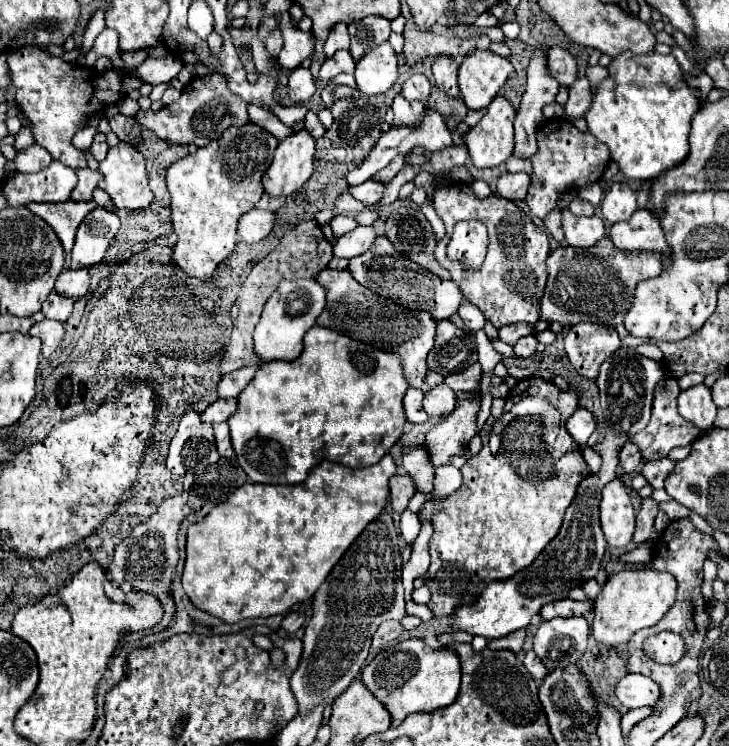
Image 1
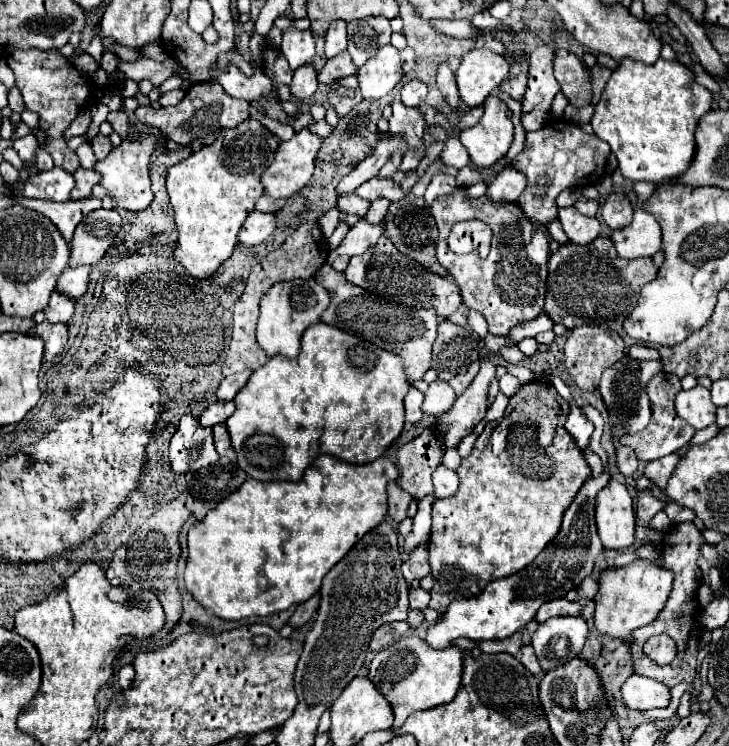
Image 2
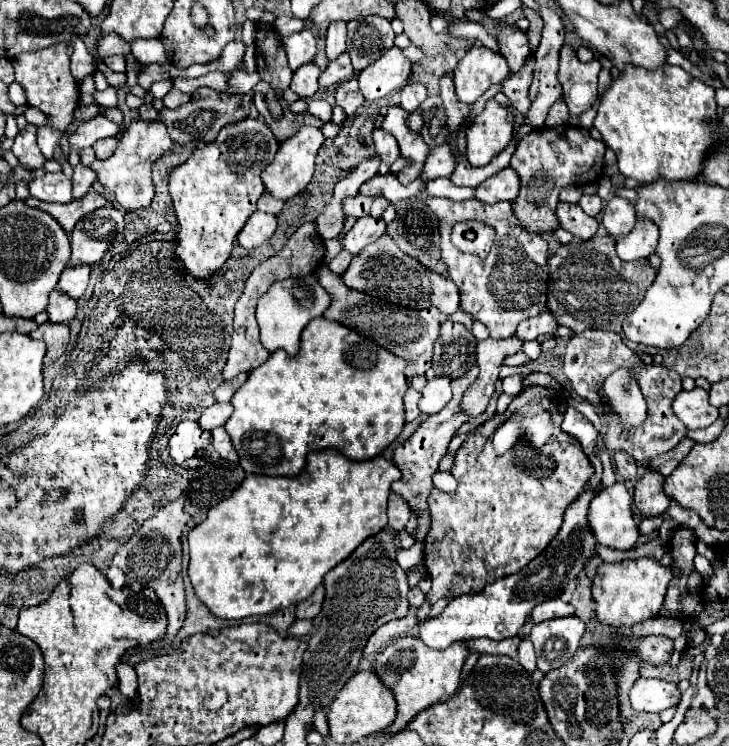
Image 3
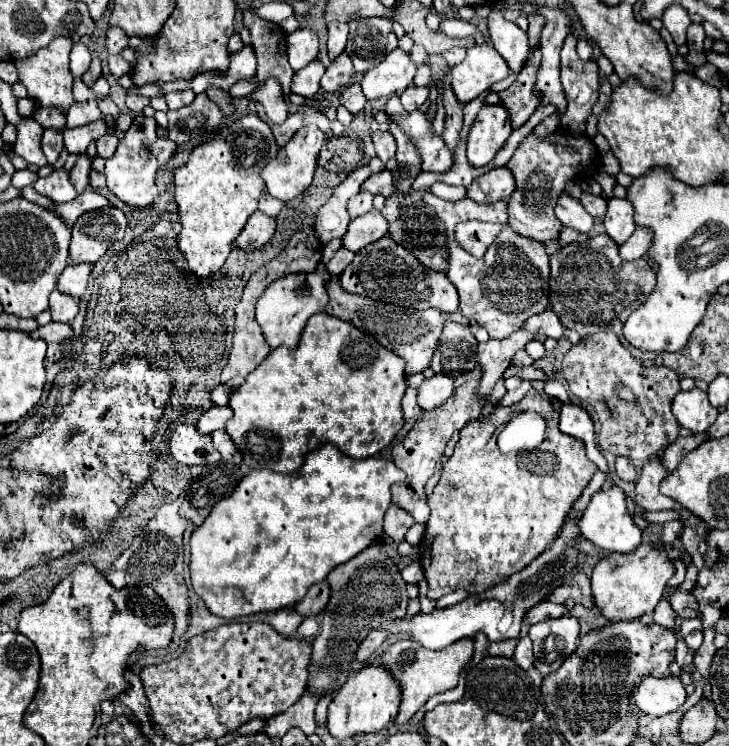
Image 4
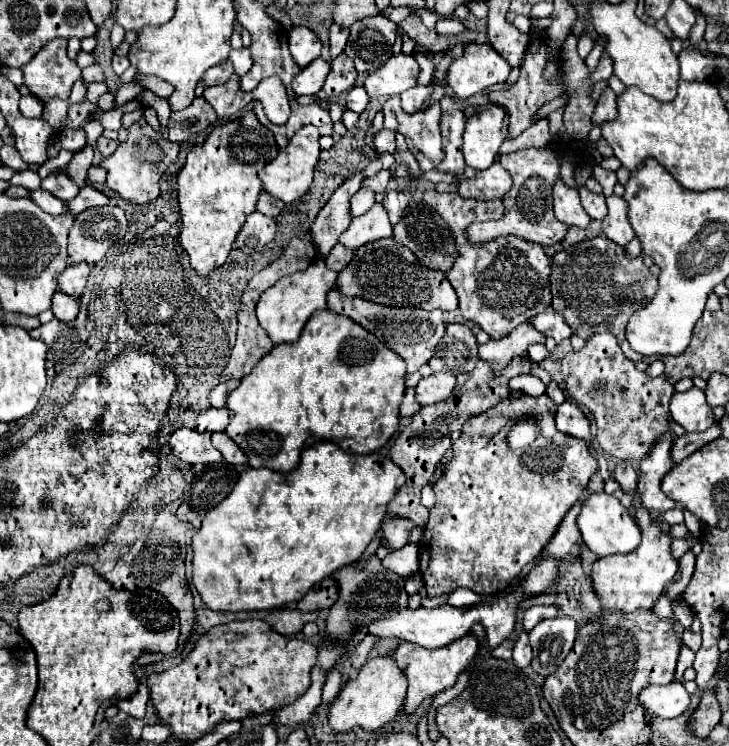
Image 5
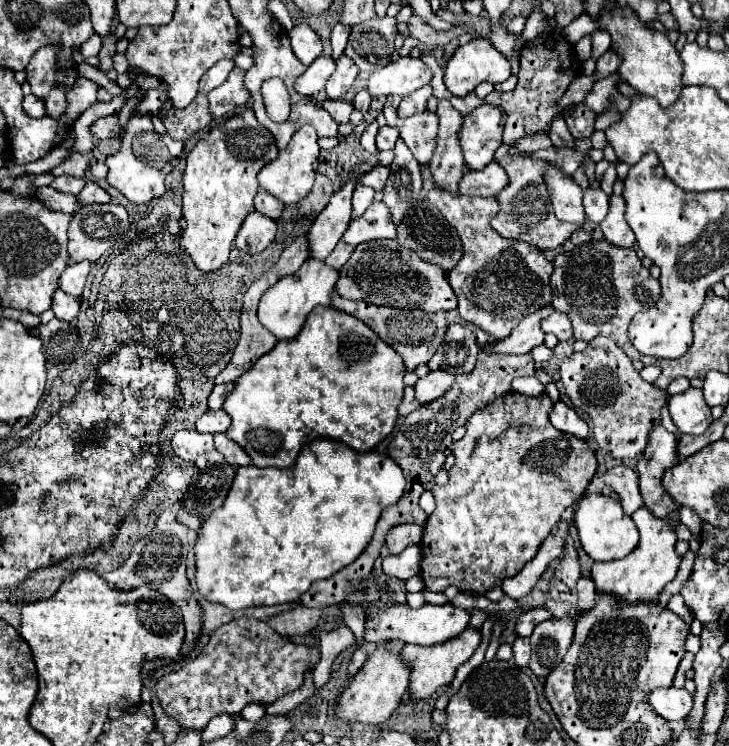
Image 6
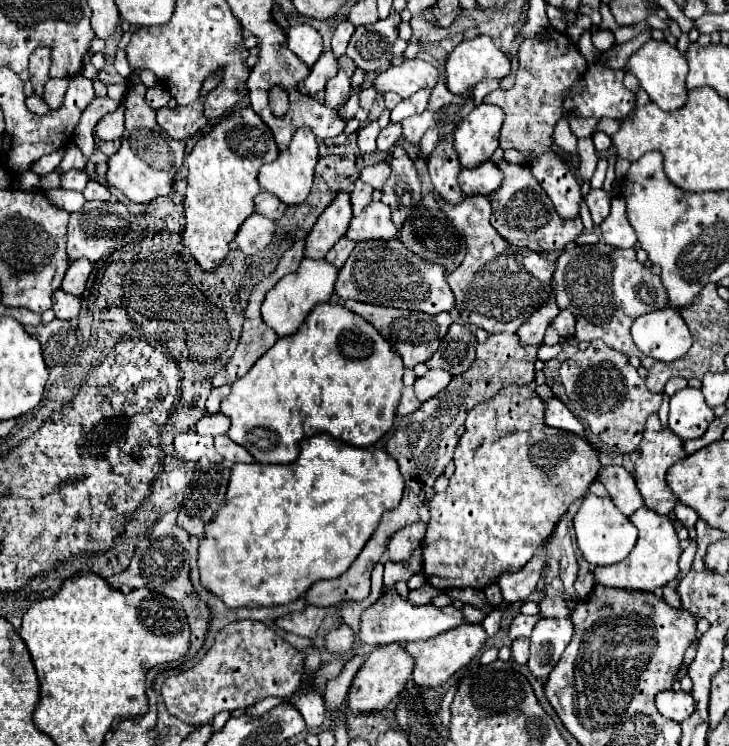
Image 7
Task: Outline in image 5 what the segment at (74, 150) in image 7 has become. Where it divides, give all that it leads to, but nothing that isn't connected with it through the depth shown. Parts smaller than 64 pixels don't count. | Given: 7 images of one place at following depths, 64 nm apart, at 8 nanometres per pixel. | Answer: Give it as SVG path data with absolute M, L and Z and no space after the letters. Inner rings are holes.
M86 146L86 148L82 148L80 152L76 152L76 154L72 156L72 160L70 160L68 166L66 166L66 174L68 174L76 184L80 184L80 188L82 188L82 186L86 184L86 172L88 172L90 164L92 164L92 148Z

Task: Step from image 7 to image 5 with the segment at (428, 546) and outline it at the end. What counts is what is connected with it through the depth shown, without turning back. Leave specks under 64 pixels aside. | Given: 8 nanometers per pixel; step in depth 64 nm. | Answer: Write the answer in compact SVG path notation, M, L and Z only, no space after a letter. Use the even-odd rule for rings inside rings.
M542 394L542 404L528 396L520 396L516 400L502 400L488 408L488 412L472 416L462 426L462 436L452 442L454 458L448 462L442 480L434 484L436 506L430 510L430 520L424 526L420 544L420 576L430 598L450 594L456 588L468 588L476 594L508 590L510 582L518 578L528 564L538 560L564 514L580 498L590 476L598 470L598 462L582 440L556 430L554 412L556 404L546 394ZM510 428L518 430L518 442L514 444L518 448L514 448L514 452L506 446L506 432Z

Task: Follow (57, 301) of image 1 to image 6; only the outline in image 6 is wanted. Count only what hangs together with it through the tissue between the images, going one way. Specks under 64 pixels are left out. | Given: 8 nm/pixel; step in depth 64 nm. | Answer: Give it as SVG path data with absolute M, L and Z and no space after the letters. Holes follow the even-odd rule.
M56 290L54 296L52 296L52 310L54 310L56 318L70 322L70 320L74 320L78 316L80 300L76 296L64 294L62 290Z

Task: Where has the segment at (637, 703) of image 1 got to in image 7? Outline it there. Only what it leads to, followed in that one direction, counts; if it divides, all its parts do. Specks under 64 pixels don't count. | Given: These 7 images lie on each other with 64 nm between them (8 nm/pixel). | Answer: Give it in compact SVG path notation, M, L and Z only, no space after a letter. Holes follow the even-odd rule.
M666 690L656 696L656 708L662 712L662 716L684 722L694 712L694 700L688 692Z

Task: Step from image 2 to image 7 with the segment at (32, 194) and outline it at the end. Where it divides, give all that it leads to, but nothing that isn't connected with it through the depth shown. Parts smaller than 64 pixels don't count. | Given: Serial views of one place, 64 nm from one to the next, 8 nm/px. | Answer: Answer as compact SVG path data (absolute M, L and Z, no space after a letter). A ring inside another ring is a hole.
M70 170L62 174L62 188L82 192L86 188L86 182L88 182L86 170Z

